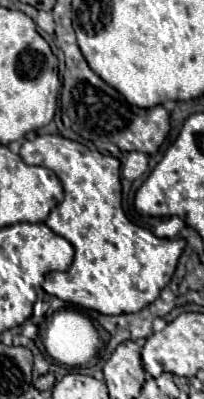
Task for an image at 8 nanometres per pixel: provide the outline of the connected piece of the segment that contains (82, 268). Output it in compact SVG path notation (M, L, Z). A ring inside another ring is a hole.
M42 134L26 140L20 148L20 158L26 164L46 166L58 174L64 186L64 200L50 212L46 226L66 238L76 250L72 266L66 272L46 274L42 288L50 296L92 308L100 314L130 314L154 302L170 282L186 242L182 238L156 238L150 230L132 224L124 216L120 162L60 134Z

